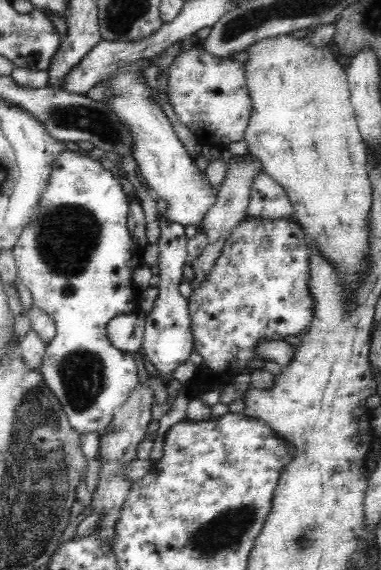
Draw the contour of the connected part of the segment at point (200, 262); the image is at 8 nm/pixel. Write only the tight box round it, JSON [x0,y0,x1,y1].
[191,151,263,288]

